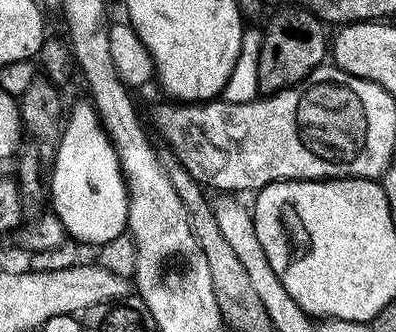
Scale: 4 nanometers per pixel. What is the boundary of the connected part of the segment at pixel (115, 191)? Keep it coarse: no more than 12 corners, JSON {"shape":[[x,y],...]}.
{"shape":[[90,102],[70,108],[49,203],[71,239],[124,234],[127,185]]}

